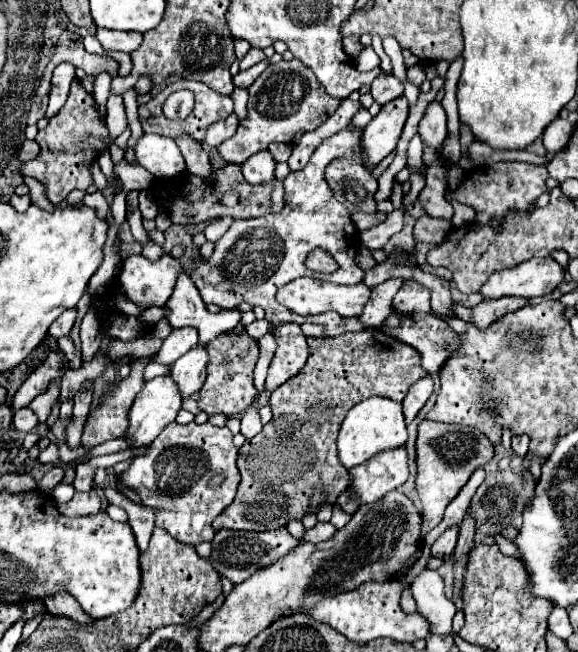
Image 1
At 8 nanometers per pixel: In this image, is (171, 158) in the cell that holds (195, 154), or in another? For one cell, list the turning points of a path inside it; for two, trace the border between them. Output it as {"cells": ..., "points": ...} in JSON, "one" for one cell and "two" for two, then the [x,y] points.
{"cells":"two","points":[[175,139],[179,151],[182,153],[183,159],[185,160],[187,173]]}

